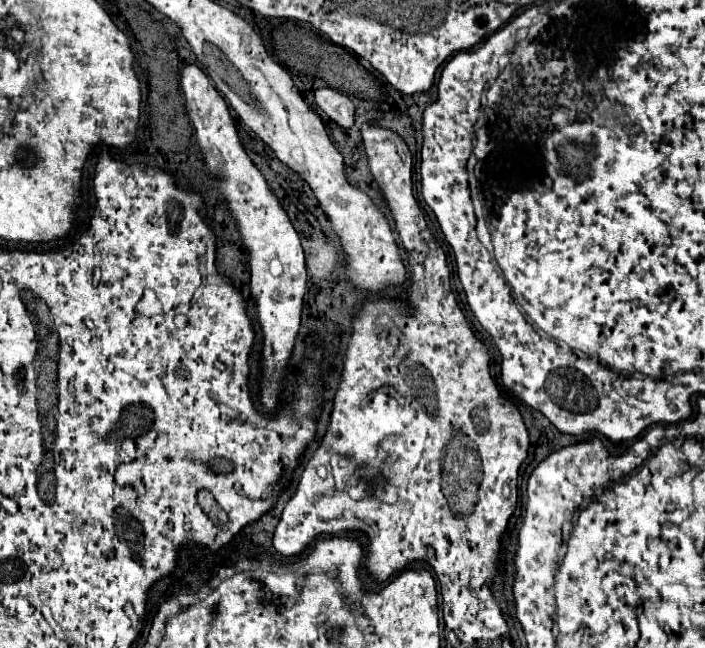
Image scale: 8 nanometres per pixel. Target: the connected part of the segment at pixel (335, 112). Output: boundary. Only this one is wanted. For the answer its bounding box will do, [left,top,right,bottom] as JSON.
[316,87,354,129]

